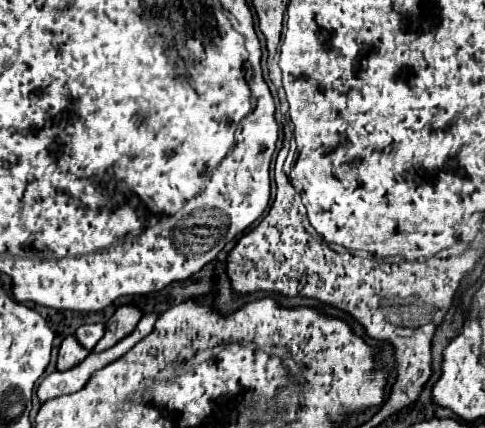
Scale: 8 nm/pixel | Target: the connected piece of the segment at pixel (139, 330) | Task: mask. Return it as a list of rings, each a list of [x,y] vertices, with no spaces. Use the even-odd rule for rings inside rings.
[[[146,313],[140,323],[136,325],[134,333],[130,333],[128,337],[124,337],[122,341],[118,341],[114,347],[102,351],[102,353],[90,353],[82,363],[78,363],[76,367],[68,369],[68,371],[54,371],[50,375],[46,375],[42,379],[42,383],[38,385],[38,399],[44,403],[48,399],[60,397],[60,395],[68,395],[68,393],[76,393],[78,389],[82,389],[82,385],[88,381],[88,377],[102,369],[104,365],[108,365],[110,361],[122,357],[126,351],[130,351],[140,339],[144,339],[148,333],[152,333],[154,323],[158,319],[158,313]]]

